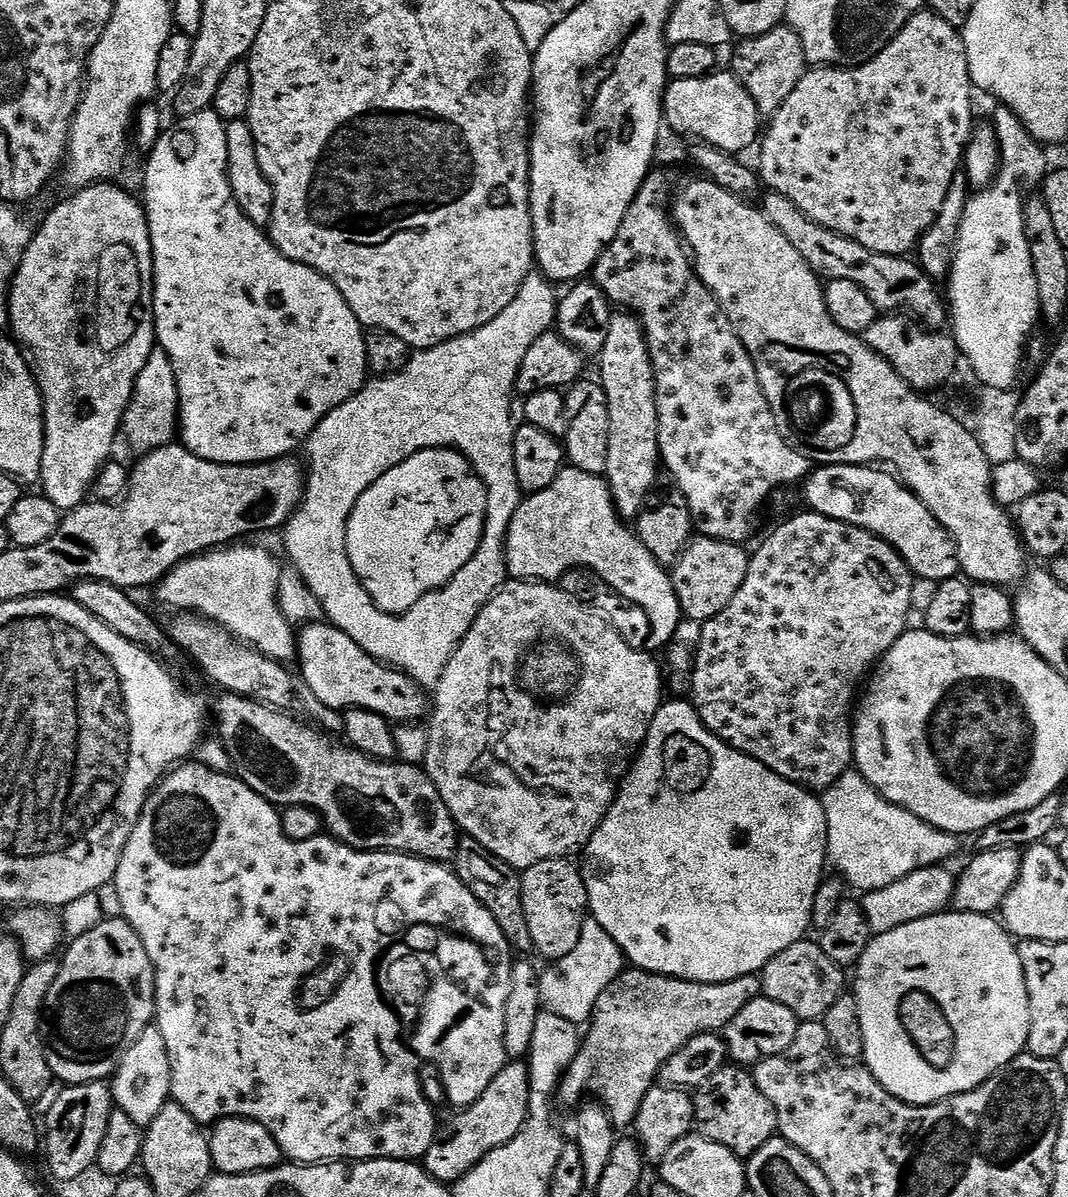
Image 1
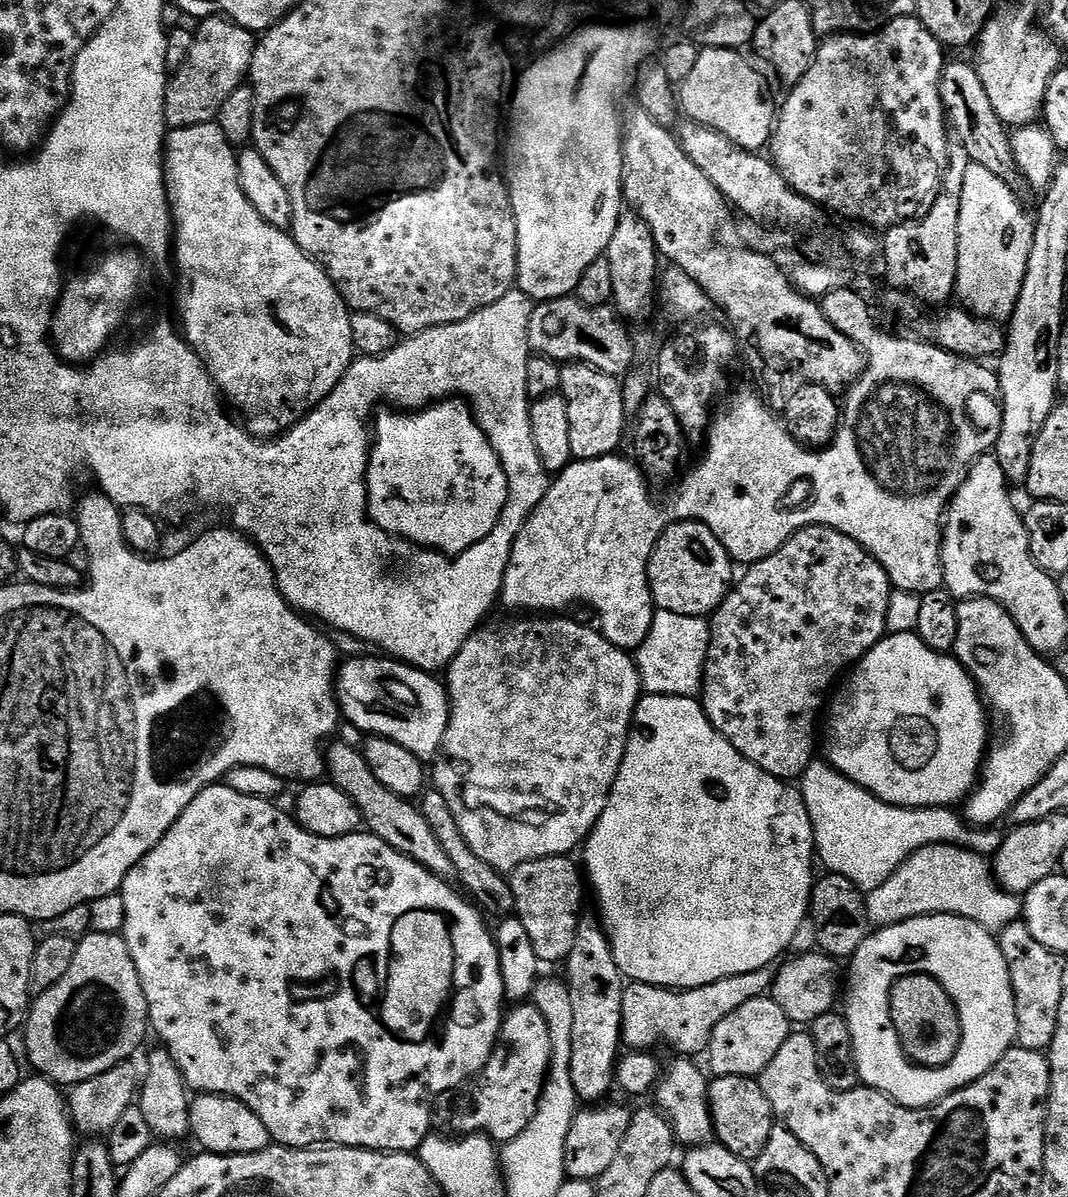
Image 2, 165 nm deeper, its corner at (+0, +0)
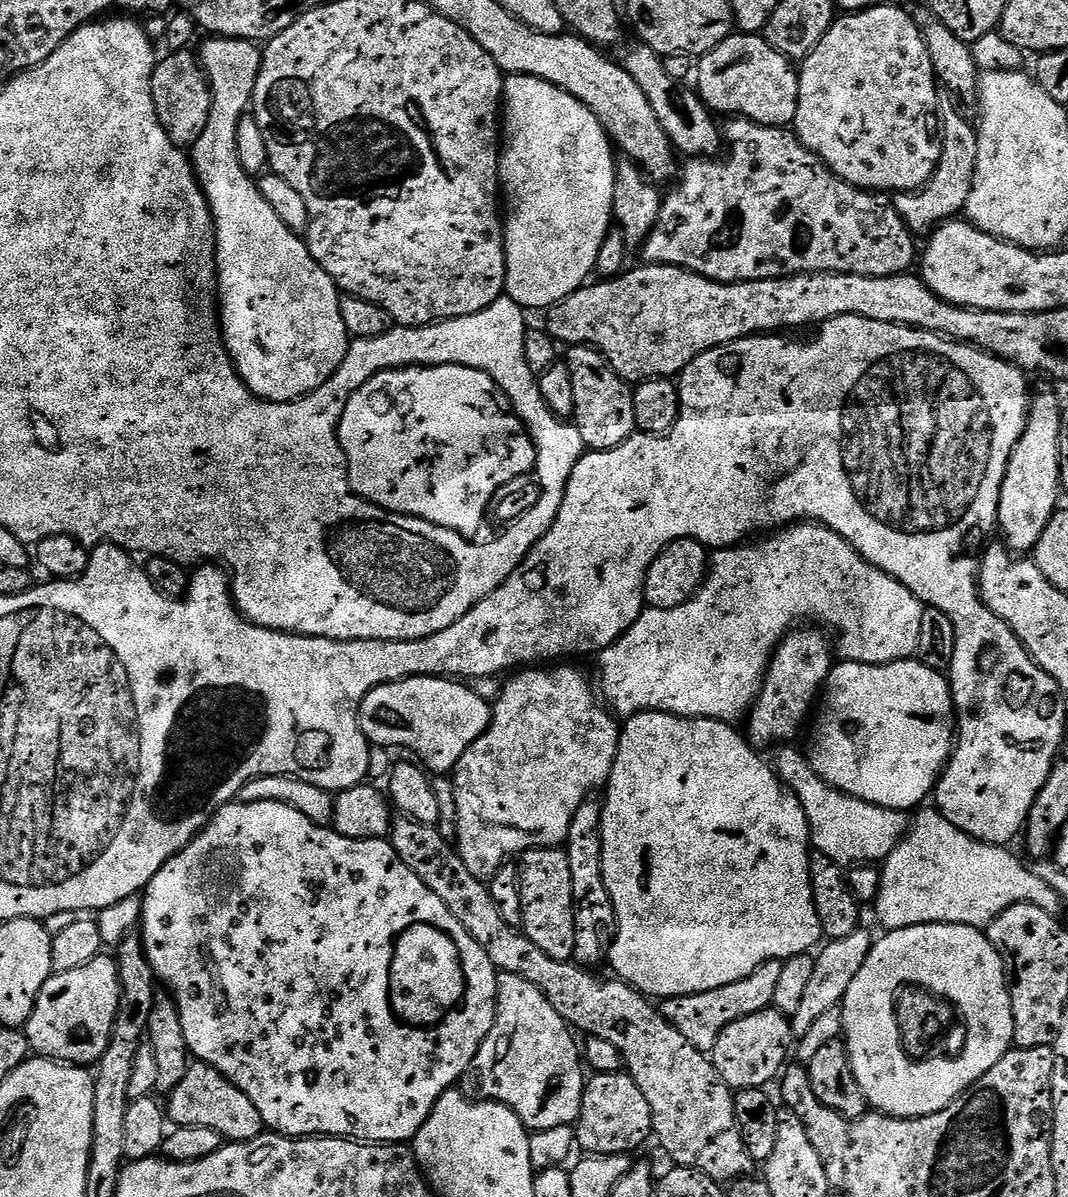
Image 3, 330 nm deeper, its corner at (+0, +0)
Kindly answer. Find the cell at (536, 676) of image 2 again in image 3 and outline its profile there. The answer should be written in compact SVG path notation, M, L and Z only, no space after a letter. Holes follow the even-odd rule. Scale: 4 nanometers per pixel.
M568 662L561 663L559 666L528 666L512 674L512 677L505 682L504 689L501 690L496 704L494 700L491 705L491 710L492 720L488 723L487 730L464 751L462 758L456 764L454 775L451 777L457 802L457 834L454 844L459 851L462 862L466 862L466 870L470 870L470 874L474 874L474 878L485 882L491 880L492 875L509 858L519 857L529 848L554 848L567 841L570 822L574 820L578 806L596 794L599 788L601 791L607 785L616 761L618 742L620 741L617 717L598 699L597 693L594 691L593 681L591 684L578 669L571 668Z

